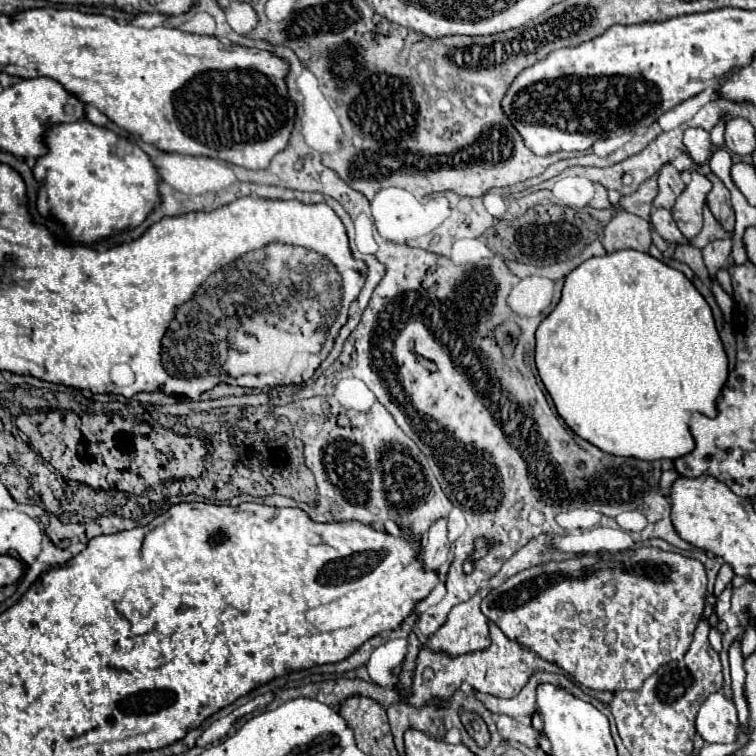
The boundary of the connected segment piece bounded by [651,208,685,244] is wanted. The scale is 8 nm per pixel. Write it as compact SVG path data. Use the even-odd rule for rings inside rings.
M657 208L655 212L651 212L651 222L653 222L655 230L657 230L667 242L677 244L677 242L683 242L683 240L685 240L683 234L681 234L679 228L677 228L673 216L671 216L671 210L667 210L667 208Z

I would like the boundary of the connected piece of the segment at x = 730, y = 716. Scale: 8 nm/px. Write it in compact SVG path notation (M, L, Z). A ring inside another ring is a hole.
M721 692L711 694L697 712L697 732L707 742L733 744L737 740L737 708Z

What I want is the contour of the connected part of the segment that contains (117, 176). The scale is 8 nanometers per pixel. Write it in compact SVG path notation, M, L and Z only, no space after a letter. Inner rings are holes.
M79 120L49 128L45 144L49 144L49 152L41 156L33 166L33 174L39 182L37 208L41 214L53 212L63 222L65 230L71 234L73 240L91 244L101 238L119 236L123 232L129 232L129 228L137 228L159 206L161 176L151 158L133 140L115 134L105 126L91 124L89 120Z

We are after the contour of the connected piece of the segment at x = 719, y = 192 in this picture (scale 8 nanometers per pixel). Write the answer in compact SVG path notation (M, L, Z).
M713 172L707 174L707 178L713 182L711 192L707 194L707 204L713 212L713 216L723 224L723 228L731 232L733 226L735 226L735 212L733 212L733 206L731 206L731 192L725 188L725 184Z

